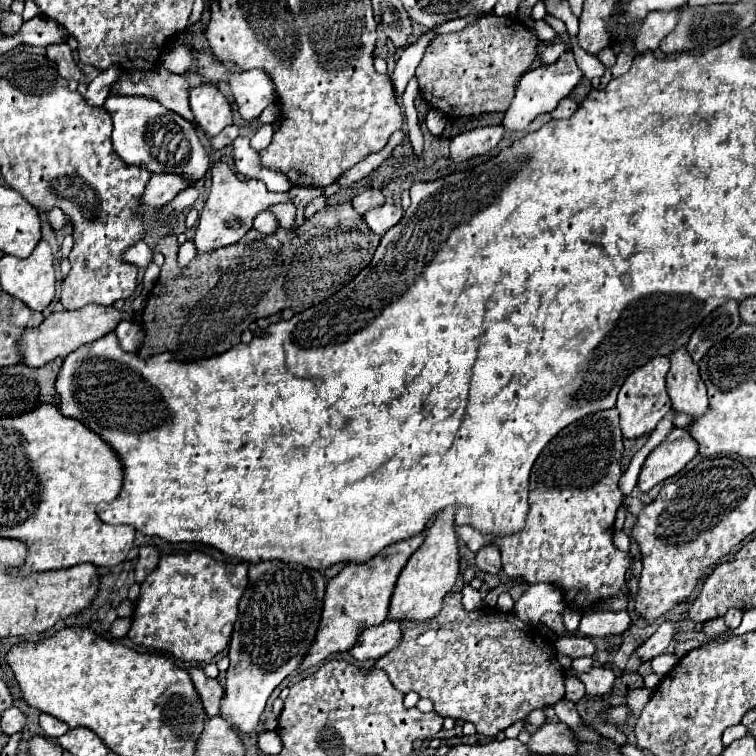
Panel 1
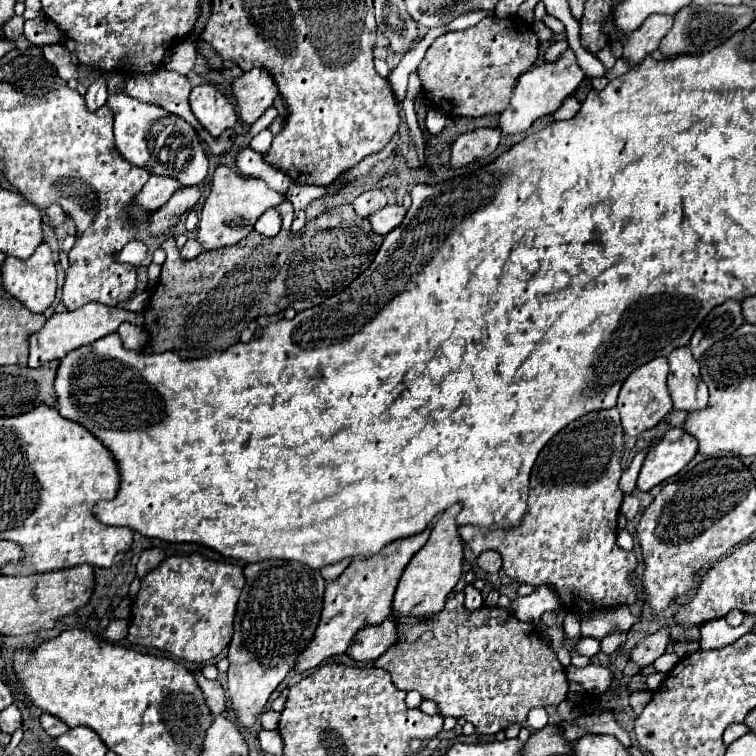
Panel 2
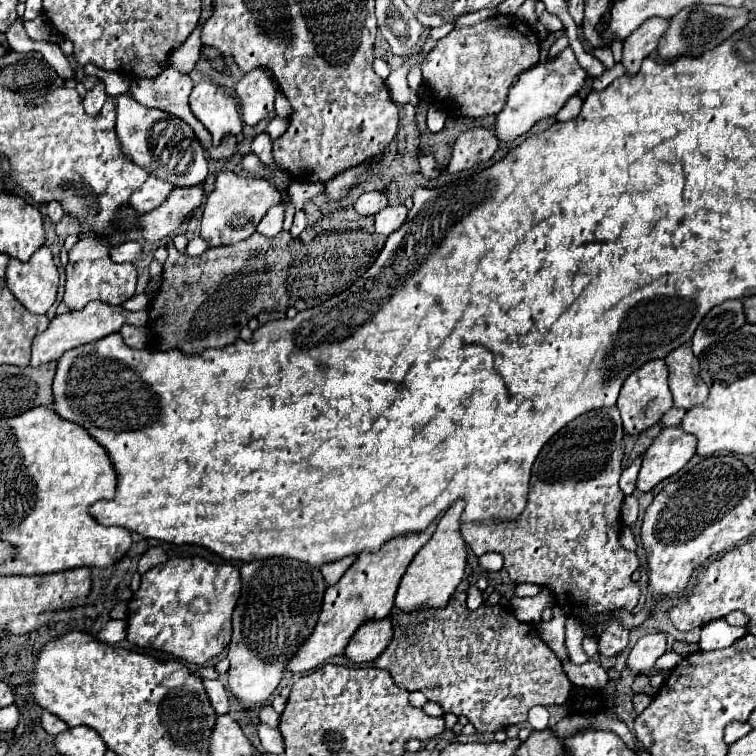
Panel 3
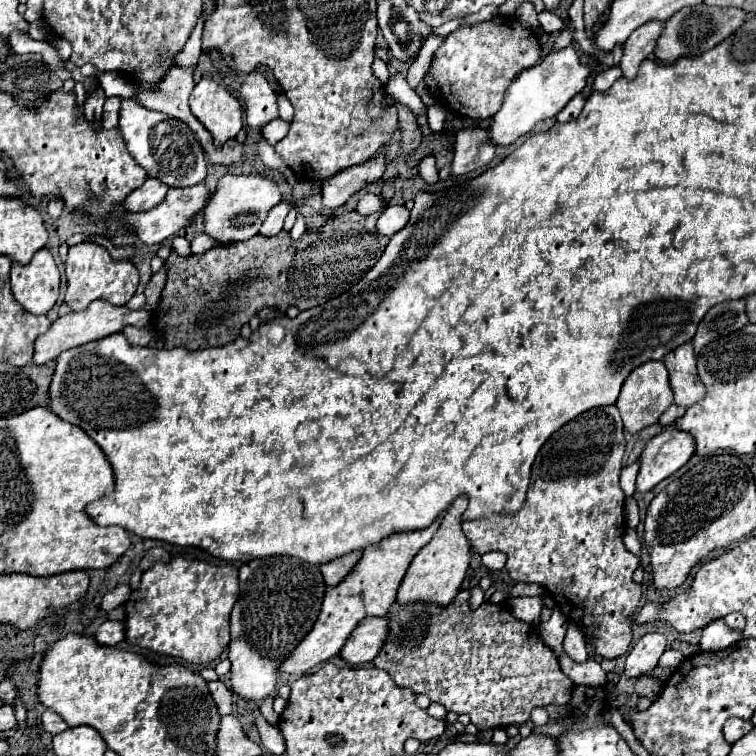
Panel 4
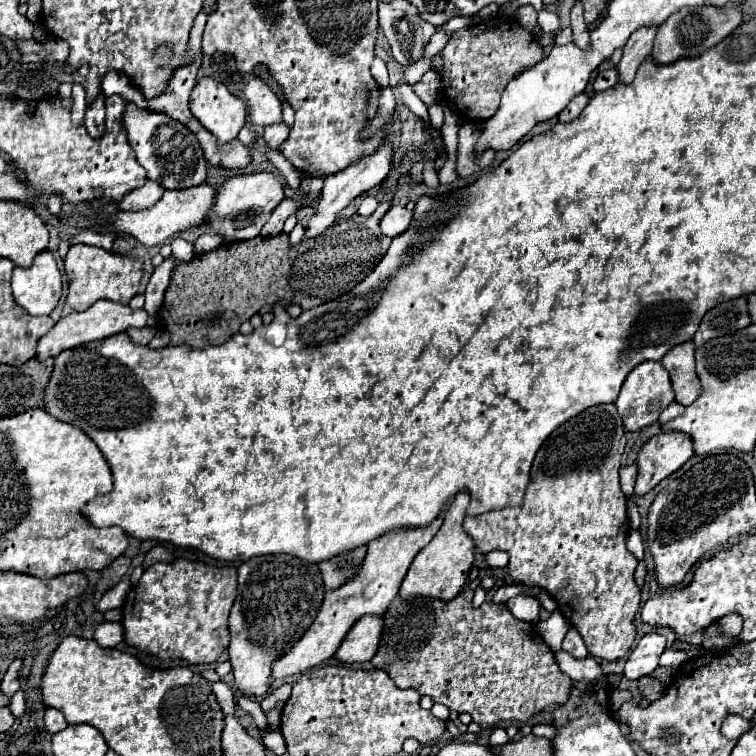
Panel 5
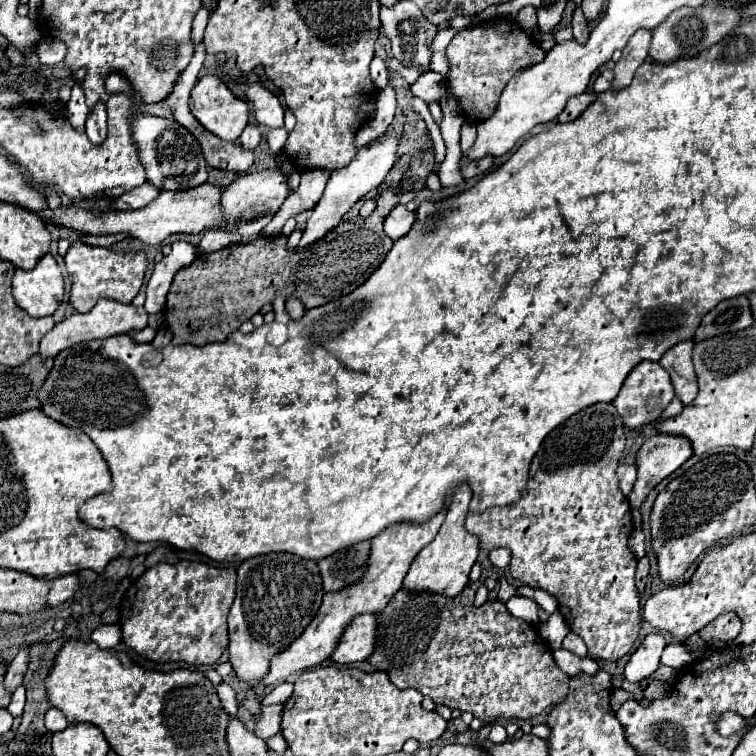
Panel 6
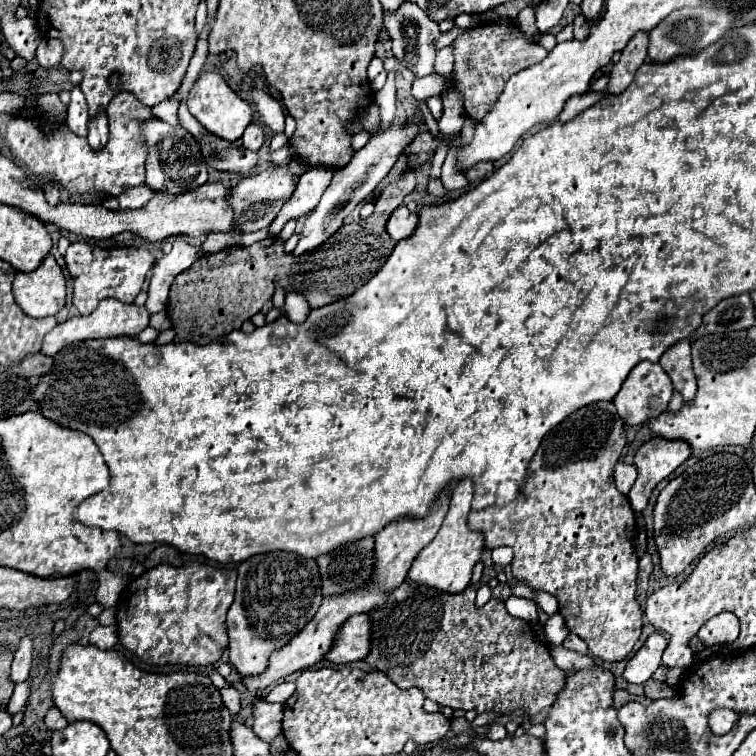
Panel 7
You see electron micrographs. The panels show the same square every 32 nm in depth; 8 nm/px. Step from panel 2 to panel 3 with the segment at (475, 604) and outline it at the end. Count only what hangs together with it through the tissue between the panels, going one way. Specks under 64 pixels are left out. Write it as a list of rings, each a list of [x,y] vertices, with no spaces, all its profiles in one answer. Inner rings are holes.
[[[470,586],[470,588],[468,588],[468,598],[466,598],[466,606],[468,606],[468,610],[476,610],[482,602],[484,602],[482,592],[480,592],[476,586]]]

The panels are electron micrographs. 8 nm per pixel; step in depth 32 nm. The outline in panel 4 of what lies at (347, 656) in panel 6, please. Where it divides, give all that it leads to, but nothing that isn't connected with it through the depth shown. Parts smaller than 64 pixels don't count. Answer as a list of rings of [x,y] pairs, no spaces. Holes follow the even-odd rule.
[[[364,618],[344,644],[340,656],[350,664],[370,662],[380,652],[382,644],[386,642],[386,636],[388,636],[388,620]]]

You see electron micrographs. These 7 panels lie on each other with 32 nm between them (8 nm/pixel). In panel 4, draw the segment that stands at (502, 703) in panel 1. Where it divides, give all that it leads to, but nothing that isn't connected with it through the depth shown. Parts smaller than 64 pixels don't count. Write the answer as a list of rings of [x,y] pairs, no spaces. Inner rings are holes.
[[[460,590],[448,606],[414,604],[402,608],[394,604],[388,612],[390,636],[372,660],[376,668],[386,670],[396,686],[410,688],[412,692],[426,694],[432,702],[442,704],[448,712],[468,714],[478,730],[496,730],[510,724],[524,724],[534,706],[568,704],[574,684],[562,672],[556,654],[542,642],[536,626],[520,622],[504,606],[484,602],[480,608],[468,608],[468,590]]]

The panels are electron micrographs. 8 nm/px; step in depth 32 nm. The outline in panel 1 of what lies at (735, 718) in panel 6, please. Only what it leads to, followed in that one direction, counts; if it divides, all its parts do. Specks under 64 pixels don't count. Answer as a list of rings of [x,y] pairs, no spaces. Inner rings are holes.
[[[736,724],[736,726],[726,728],[726,732],[724,732],[724,736],[722,736],[722,742],[724,742],[724,746],[728,746],[730,742],[740,740],[740,738],[746,736],[746,734],[748,734],[748,730],[746,730],[742,724]]]

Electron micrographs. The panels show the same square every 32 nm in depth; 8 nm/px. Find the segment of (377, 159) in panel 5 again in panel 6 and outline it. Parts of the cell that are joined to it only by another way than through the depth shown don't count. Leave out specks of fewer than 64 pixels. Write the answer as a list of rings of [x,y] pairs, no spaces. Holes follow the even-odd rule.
[[[384,134],[384,136],[380,136],[376,140],[374,146],[360,150],[360,154],[346,168],[342,168],[338,172],[332,172],[320,202],[316,204],[312,216],[306,222],[304,236],[302,236],[300,244],[298,244],[298,248],[304,248],[304,246],[310,246],[310,244],[318,242],[328,230],[332,230],[334,226],[340,224],[344,212],[348,212],[370,190],[378,188],[382,184],[382,180],[386,178],[386,174],[390,172],[390,168],[394,166],[394,162],[396,162],[396,150],[398,150],[398,136],[396,134]]]

